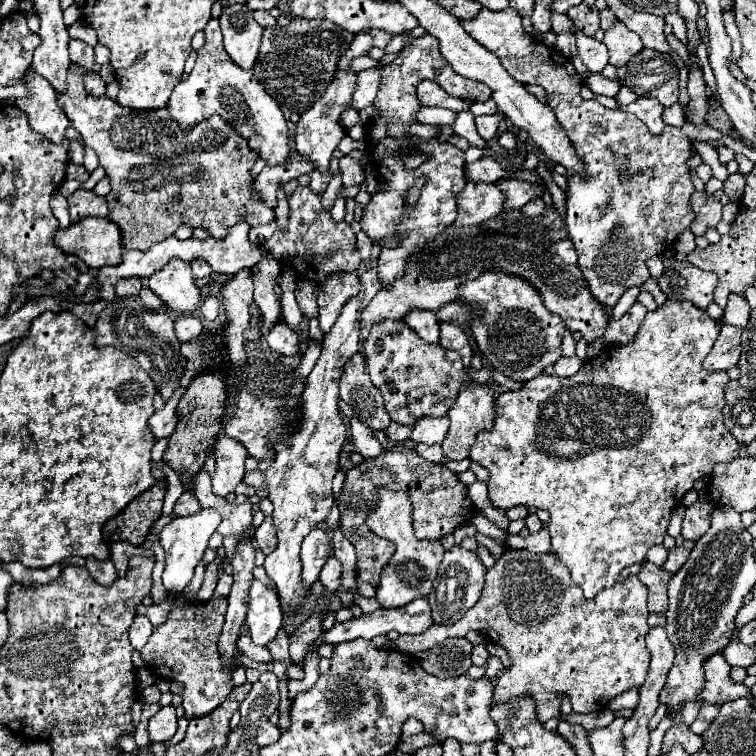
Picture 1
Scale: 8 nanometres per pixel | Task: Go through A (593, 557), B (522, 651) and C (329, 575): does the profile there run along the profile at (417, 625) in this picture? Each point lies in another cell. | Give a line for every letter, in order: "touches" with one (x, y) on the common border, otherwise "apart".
A: apart
B: touches (415, 634)
C: apart

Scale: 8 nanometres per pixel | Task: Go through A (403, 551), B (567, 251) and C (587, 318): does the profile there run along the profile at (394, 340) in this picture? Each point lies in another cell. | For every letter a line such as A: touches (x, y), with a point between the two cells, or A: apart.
A: apart
B: apart
C: touches (379, 323)

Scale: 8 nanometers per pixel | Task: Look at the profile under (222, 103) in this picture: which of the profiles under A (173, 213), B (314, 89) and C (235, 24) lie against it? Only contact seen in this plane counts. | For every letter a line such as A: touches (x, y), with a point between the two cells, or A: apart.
A: touches (207, 119)
B: touches (264, 87)
C: touches (226, 50)

